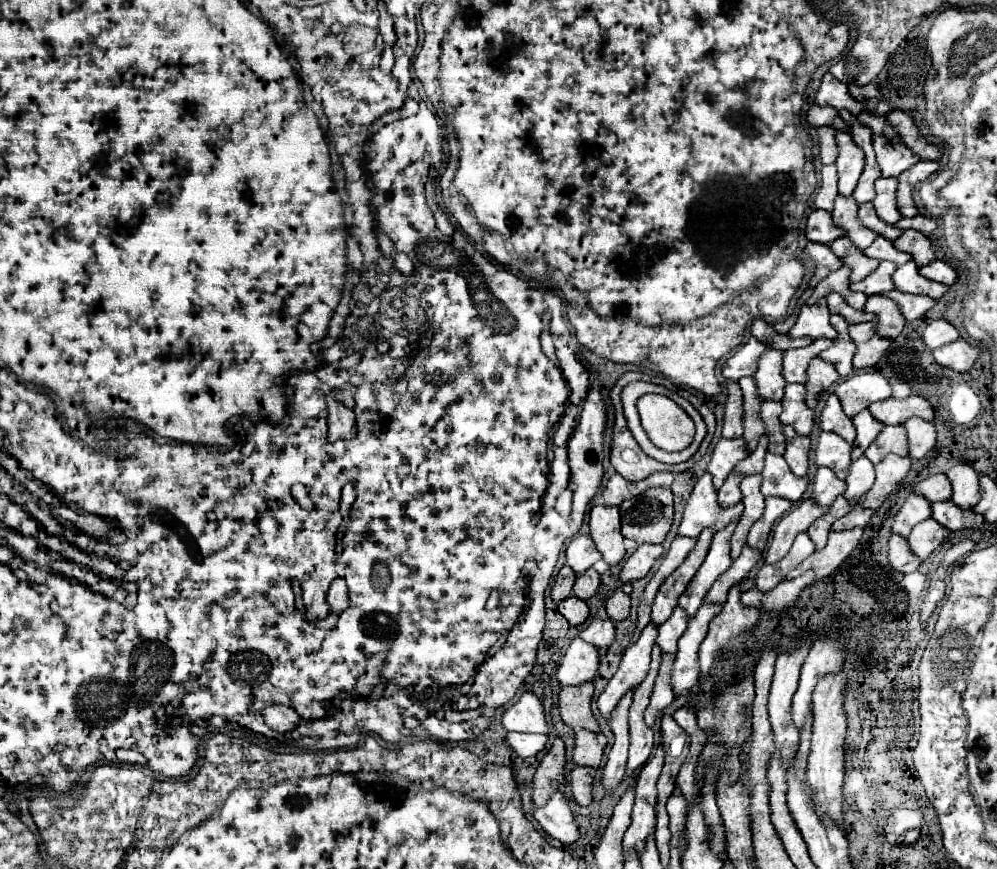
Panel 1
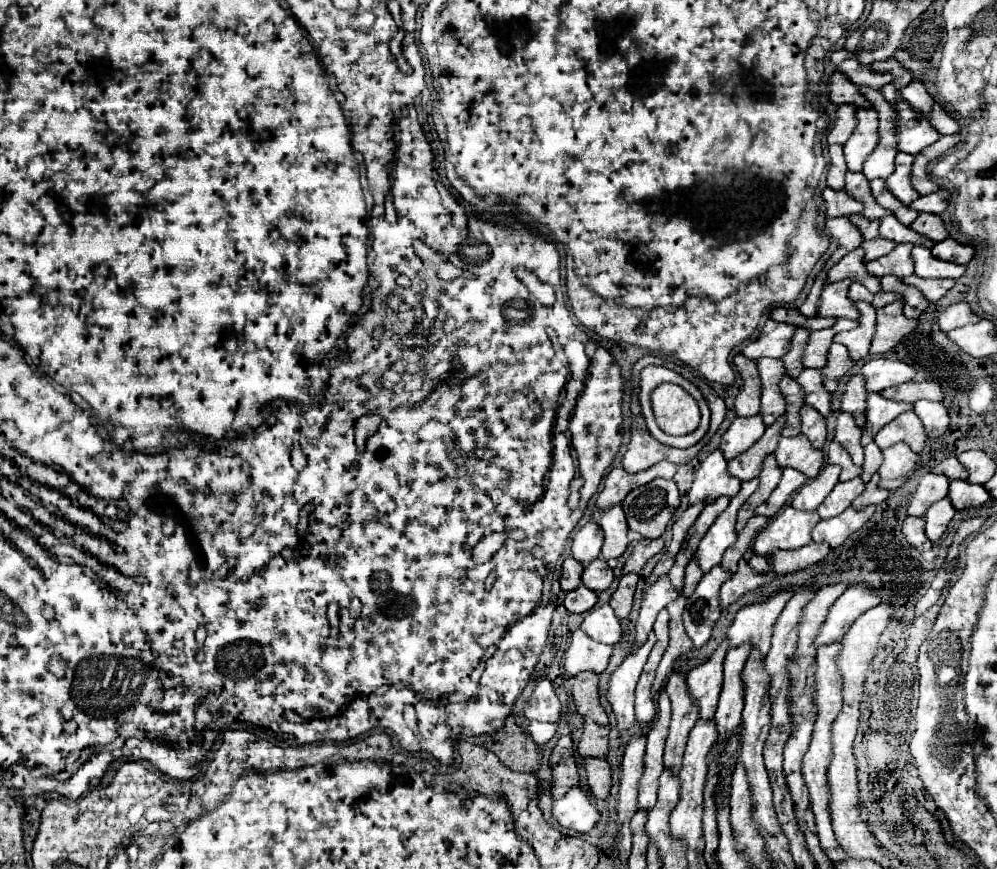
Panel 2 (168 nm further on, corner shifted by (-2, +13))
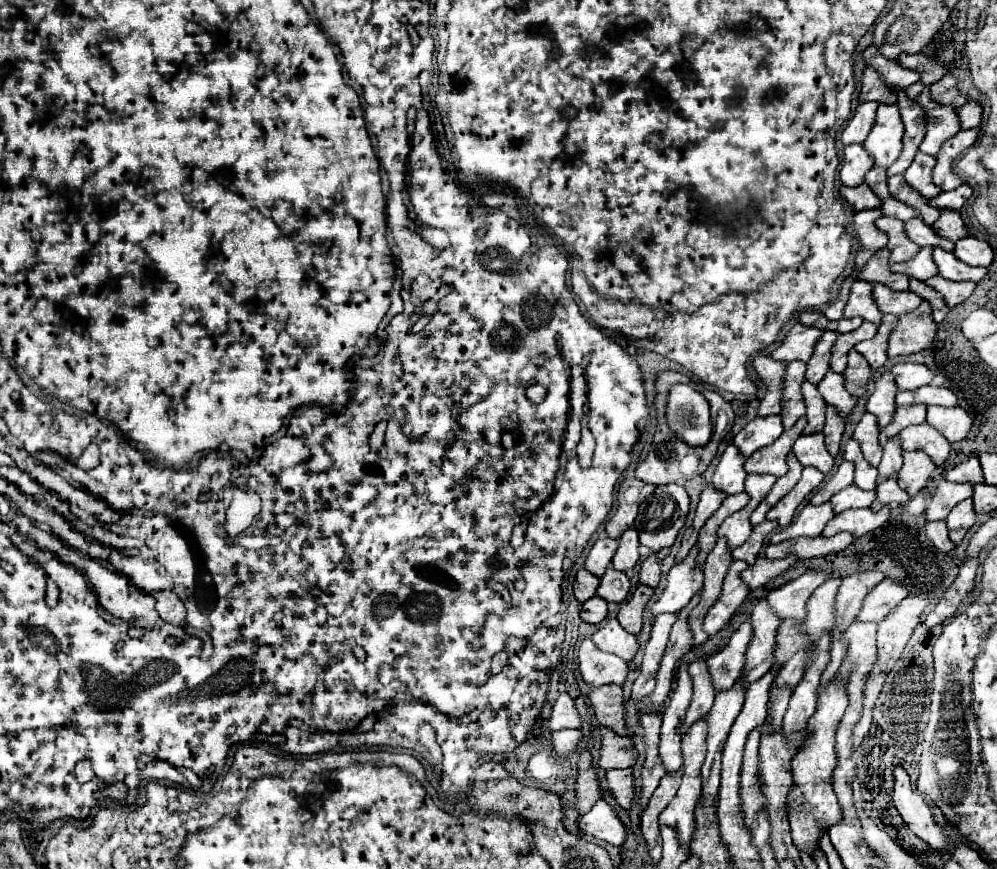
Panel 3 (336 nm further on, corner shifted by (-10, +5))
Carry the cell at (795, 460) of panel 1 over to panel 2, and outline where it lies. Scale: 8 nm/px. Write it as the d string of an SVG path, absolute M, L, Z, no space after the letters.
M803 406L799 414L801 414L801 434L807 436L807 440L811 442L813 448L821 450L825 444L825 438L827 438L825 418L809 406Z

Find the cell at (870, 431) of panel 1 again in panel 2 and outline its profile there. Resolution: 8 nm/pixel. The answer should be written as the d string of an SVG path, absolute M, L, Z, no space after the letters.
M867 394L867 428L871 430L871 434L877 434L885 424L889 424L901 412L907 412L911 408L913 406L905 406L903 402L887 400L881 394Z

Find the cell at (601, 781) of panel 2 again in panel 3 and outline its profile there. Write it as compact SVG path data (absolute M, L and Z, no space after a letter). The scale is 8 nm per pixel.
M609 770L607 772L607 788L615 796L621 808L629 810L633 796L635 796L635 782L633 782L633 770Z

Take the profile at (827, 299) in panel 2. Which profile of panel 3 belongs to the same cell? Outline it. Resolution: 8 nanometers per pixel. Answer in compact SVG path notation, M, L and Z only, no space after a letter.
M857 280L851 288L851 296L849 302L845 306L845 318L853 318L853 316L861 316L863 320L869 320L873 324L881 324L883 312L877 308L875 300L873 300L873 284Z

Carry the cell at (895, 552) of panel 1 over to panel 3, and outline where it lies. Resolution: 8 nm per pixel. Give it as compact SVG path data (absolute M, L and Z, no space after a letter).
M943 520L939 522L927 522L927 528L925 528L929 540L941 550L941 552L951 552L955 548L955 544L951 542L949 538L949 530L947 530L947 524Z

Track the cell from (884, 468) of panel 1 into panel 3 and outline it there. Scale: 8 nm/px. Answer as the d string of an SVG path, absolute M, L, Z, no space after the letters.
M917 450L917 452L903 452L903 468L899 472L899 486L909 494L915 496L935 470L933 460Z

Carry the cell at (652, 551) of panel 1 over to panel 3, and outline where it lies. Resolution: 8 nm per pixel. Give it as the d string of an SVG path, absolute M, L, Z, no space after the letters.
M665 548L665 550L661 550L661 552L651 554L651 556L641 564L641 574L639 574L641 584L647 584L647 586L651 586L651 588L655 588L655 586L659 584L659 580L661 580L661 562L663 562L663 558L665 558L667 554L669 554L669 550Z

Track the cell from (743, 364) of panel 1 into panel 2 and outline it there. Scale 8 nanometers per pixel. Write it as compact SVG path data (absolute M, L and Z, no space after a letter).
M767 320L759 338L749 342L741 350L741 354L751 360L759 360L765 356L767 358L781 358L781 354L785 354L785 346L789 346L789 338L793 336L793 330L795 330L795 326Z

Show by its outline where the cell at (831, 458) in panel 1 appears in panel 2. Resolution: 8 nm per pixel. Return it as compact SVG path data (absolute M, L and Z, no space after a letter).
M841 412L837 416L837 426L835 426L835 436L833 436L833 442L841 444L855 466L861 466L863 464L863 446L859 444L859 438L861 438L861 428L855 426L851 414L845 414Z

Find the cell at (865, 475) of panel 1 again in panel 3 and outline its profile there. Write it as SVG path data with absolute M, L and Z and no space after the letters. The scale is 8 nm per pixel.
M895 436L895 438L891 438L887 444L885 444L885 452L883 452L883 460L881 460L881 464L877 466L877 470L879 470L879 482L883 482L883 480L887 480L889 476L893 476L893 474L897 474L899 470L901 470L901 466L903 466L903 458L901 458L901 440Z

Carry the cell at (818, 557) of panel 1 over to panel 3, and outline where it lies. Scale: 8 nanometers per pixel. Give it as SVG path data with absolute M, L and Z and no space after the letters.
M883 506L879 512L873 512L871 508L861 508L861 510L845 510L831 518L823 530L823 536L835 536L839 532L853 532L859 536L869 534L871 530L883 526L889 518L891 508Z

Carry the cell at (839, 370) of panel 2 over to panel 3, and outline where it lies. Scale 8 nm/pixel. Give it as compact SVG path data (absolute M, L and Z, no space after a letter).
M851 350L849 352L849 366L845 370L845 382L847 382L847 390L853 394L853 396L863 396L865 390L867 390L867 384L873 376L873 370L871 366L867 364L867 360L857 352L857 350Z

